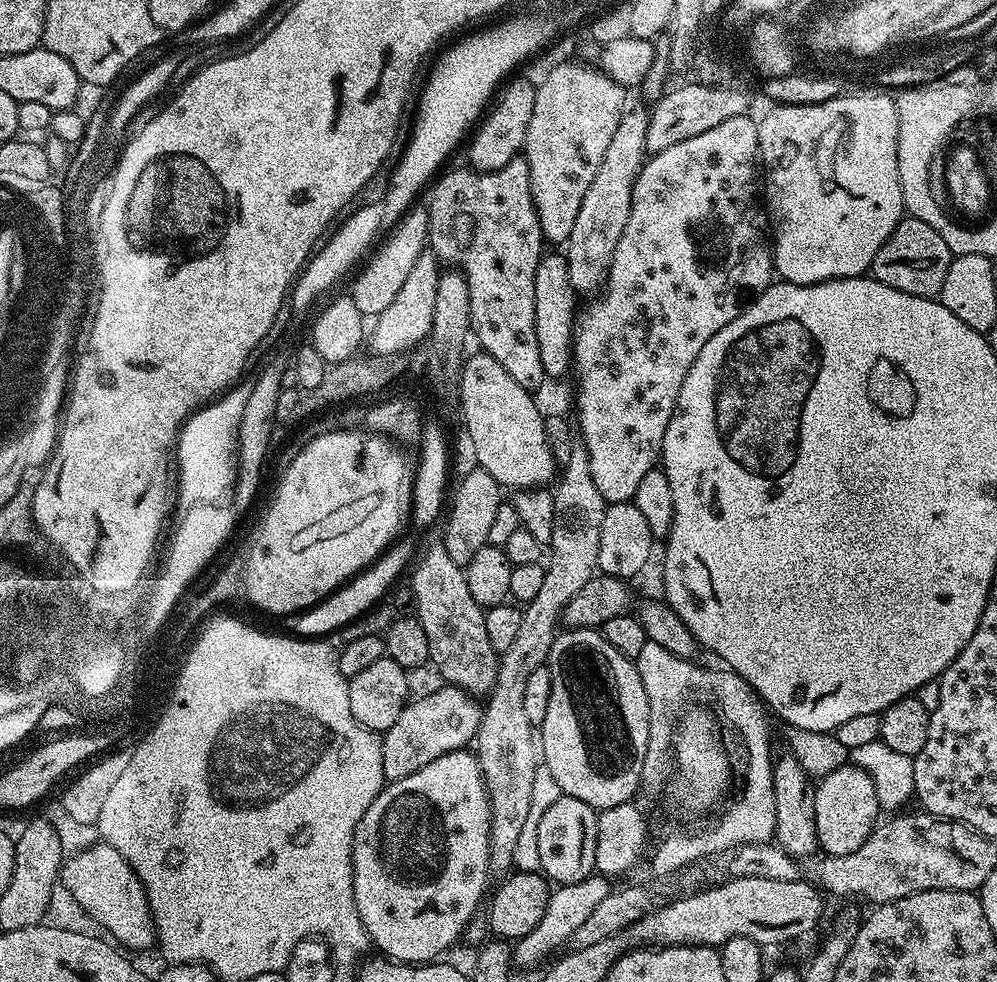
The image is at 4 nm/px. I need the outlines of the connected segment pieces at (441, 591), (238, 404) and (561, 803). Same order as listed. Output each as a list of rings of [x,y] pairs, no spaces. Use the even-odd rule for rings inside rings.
[[[436,542],[415,561],[411,569],[410,591],[415,600],[414,616],[419,620],[428,639],[428,659],[445,685],[466,690],[484,698],[492,691],[498,674],[498,654],[486,635],[485,609],[470,598],[464,568],[446,554],[443,543]]]
[[[244,382],[227,389],[215,402],[196,409],[181,427],[174,460],[180,463],[180,500],[184,506],[219,504],[233,491],[237,480],[237,444],[239,424],[250,387]]]
[[[561,794],[558,802],[542,814],[542,822],[538,822],[538,858],[540,872],[553,885],[582,882],[596,872],[596,851],[598,850],[597,809],[586,806],[586,802],[578,802],[578,798],[570,798]]]

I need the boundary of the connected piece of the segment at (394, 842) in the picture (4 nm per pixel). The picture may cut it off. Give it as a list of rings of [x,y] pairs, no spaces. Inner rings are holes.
[[[461,750],[451,752],[442,758],[434,758],[426,766],[414,770],[401,780],[385,783],[383,790],[370,802],[370,810],[362,814],[362,822],[354,830],[354,842],[352,843],[352,877],[354,878],[354,902],[358,906],[358,914],[362,918],[362,926],[368,932],[369,941],[381,948],[383,955],[393,962],[401,964],[415,964],[417,966],[435,961],[456,939],[465,935],[469,921],[477,915],[480,899],[489,891],[488,876],[490,877],[490,865],[488,863],[488,835],[490,834],[490,800],[488,791],[484,785],[484,776],[480,773],[480,767],[475,755],[471,751]]]

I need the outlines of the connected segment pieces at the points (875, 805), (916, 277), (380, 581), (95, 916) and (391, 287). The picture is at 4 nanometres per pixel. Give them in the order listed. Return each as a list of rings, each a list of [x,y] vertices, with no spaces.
[[[851,762],[826,774],[818,780],[812,793],[814,798],[814,826],[820,848],[827,855],[850,854],[866,842],[878,823],[876,815],[882,812],[875,790],[874,779],[864,769]]]
[[[905,215],[890,238],[886,238],[882,250],[874,254],[870,275],[872,279],[911,296],[936,298],[942,290],[942,282],[946,282],[946,270],[950,270],[953,258],[950,246],[946,246],[942,234],[938,234],[934,226],[926,226],[926,222]]]
[[[398,538],[385,548],[383,555],[374,563],[369,564],[358,575],[352,577],[347,584],[341,585],[326,599],[305,609],[298,615],[287,619],[289,631],[302,638],[320,638],[328,636],[330,632],[339,631],[343,626],[353,622],[361,614],[369,611],[378,604],[387,594],[390,586],[411,567],[415,561],[414,542],[410,538]]]
[[[96,842],[93,848],[77,856],[69,855],[61,867],[59,883],[94,923],[101,924],[109,932],[107,935],[117,945],[144,952],[151,944],[153,947],[157,943],[156,923],[152,920],[146,890],[138,874],[134,874],[134,870],[125,862],[122,854],[114,850],[114,846]]]
[[[420,206],[409,207],[395,224],[391,225],[390,233],[384,240],[384,245],[371,253],[372,261],[364,268],[364,273],[352,284],[350,295],[354,306],[366,318],[375,318],[382,314],[394,302],[398,290],[406,283],[406,277],[414,262],[418,262],[418,256],[428,248],[428,209]]]

